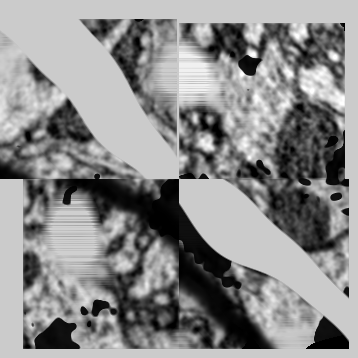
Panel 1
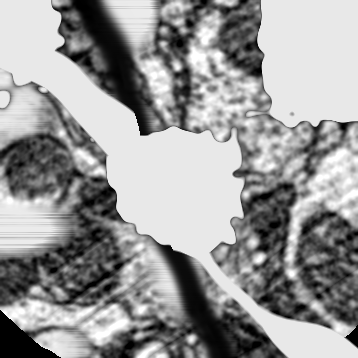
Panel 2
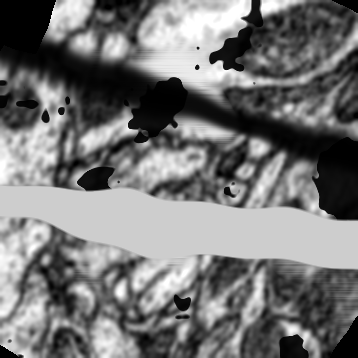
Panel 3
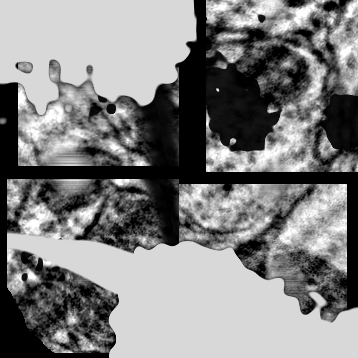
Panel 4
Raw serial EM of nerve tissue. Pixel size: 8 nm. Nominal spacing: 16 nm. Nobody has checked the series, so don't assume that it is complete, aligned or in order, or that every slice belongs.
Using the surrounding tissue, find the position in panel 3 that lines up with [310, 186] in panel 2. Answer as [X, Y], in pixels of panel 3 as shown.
[218, 78]

